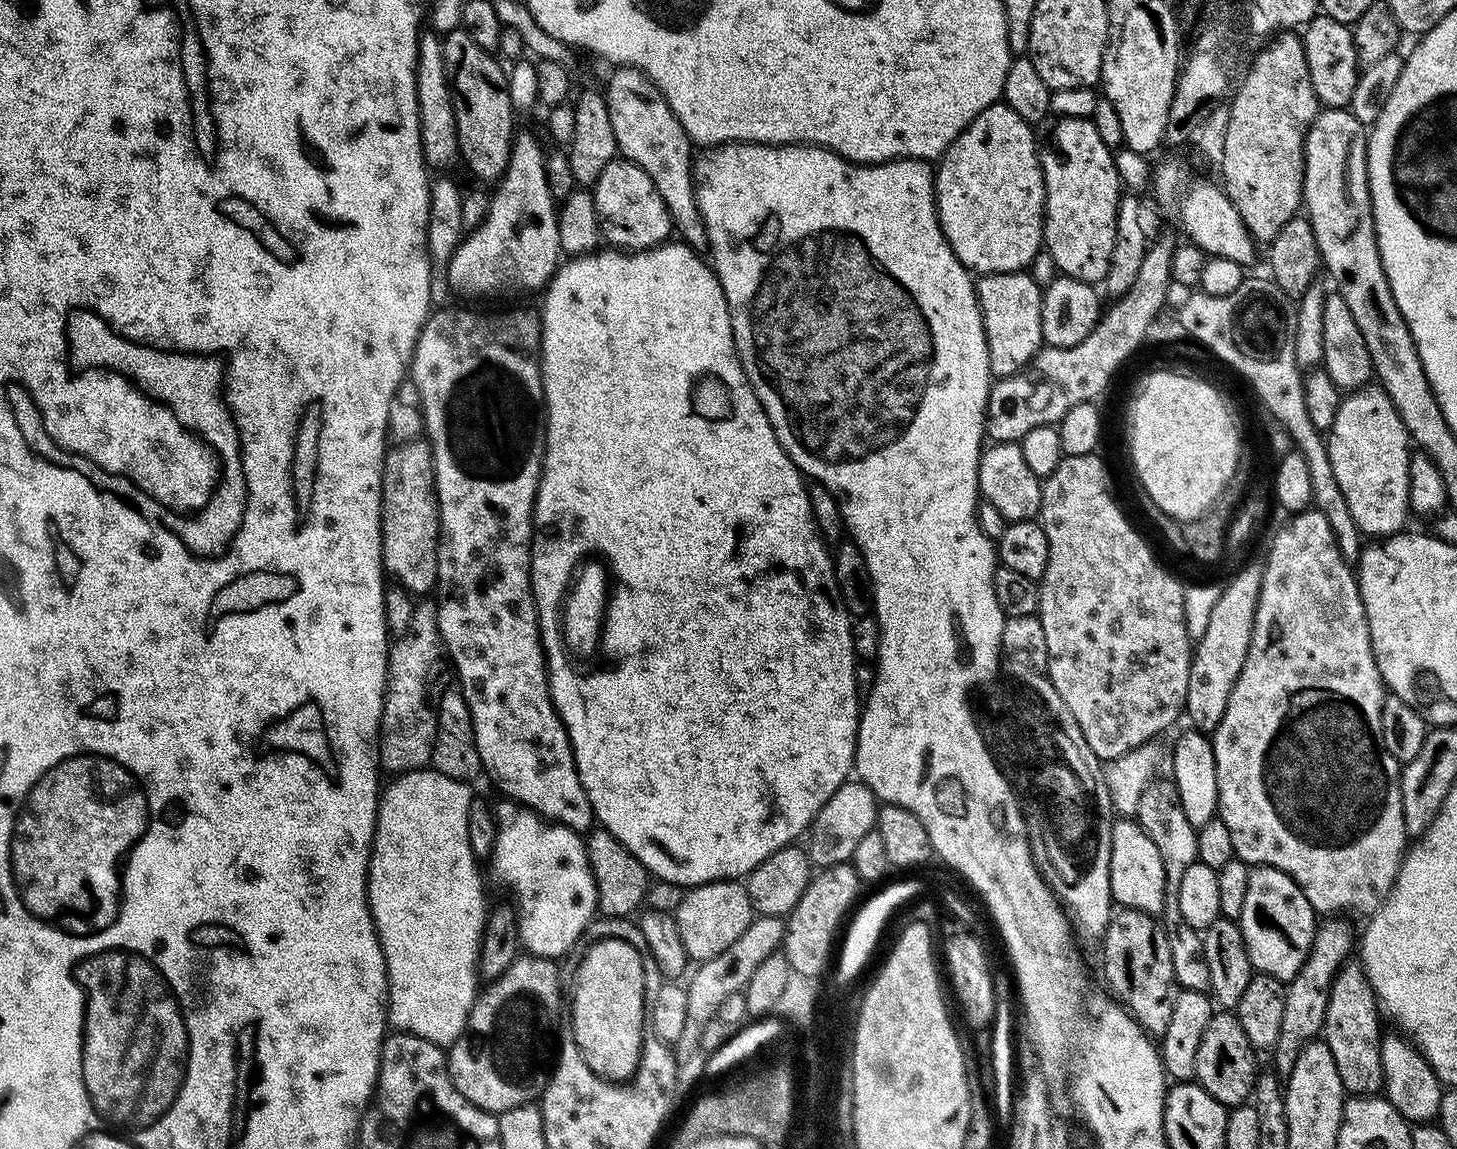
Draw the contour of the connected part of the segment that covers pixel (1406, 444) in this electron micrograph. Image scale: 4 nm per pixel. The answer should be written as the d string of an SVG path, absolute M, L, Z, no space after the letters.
M1365 386L1349 391L1341 399L1338 414L1334 418L1334 426L1327 429L1326 443L1328 457L1334 466L1334 478L1338 478L1338 486L1342 489L1342 498L1346 498L1346 506L1350 506L1350 514L1354 514L1354 522L1361 533L1368 538L1394 536L1405 527L1410 517L1410 462L1414 452L1410 447L1410 437L1398 410L1394 410L1394 402L1379 386Z

